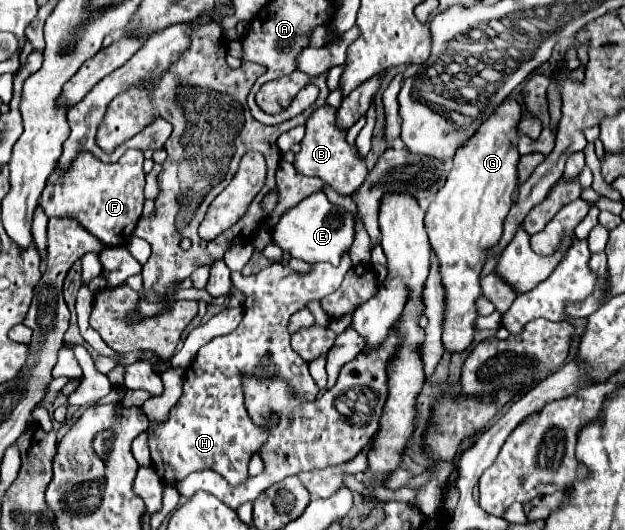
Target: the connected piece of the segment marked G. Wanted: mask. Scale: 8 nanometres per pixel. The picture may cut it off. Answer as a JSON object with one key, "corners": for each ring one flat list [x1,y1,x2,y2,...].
{"corners":[[507,98,501,102,495,112,479,126,479,130,457,148,453,168,449,170,445,186,435,194,431,200,427,212,425,212,425,230,429,234,429,242,433,252,439,258,441,264,441,280,445,286,445,324,443,324,443,344,445,350,449,352,463,352,475,332,475,318,477,318,477,308,475,300,481,296,481,286,479,286,479,274,487,258,487,248,497,244,501,232,503,232,503,220,511,208,513,202,513,192,517,190,517,164,519,164,519,150,517,150,517,124,521,120,523,108,521,102]]}

